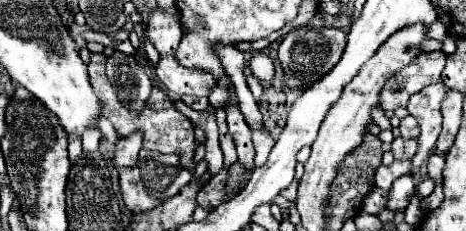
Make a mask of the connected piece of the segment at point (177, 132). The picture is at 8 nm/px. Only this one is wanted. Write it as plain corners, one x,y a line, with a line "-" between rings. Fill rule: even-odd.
92,53
92,59
88,63
88,75
90,75
90,83
92,83
96,95
102,103
102,115
112,121
116,133
118,135
128,135
132,131
142,131
144,133
144,149
154,149
154,151
160,151
160,153
176,153
180,157
180,165
194,171
196,145
194,145
194,127
192,127
190,119
186,119
180,111
176,111
174,103
160,89
159,98
150,97
146,107
140,113
130,111
124,103
120,103
116,99
116,91
106,77
104,65
106,65
106,55
104,53

